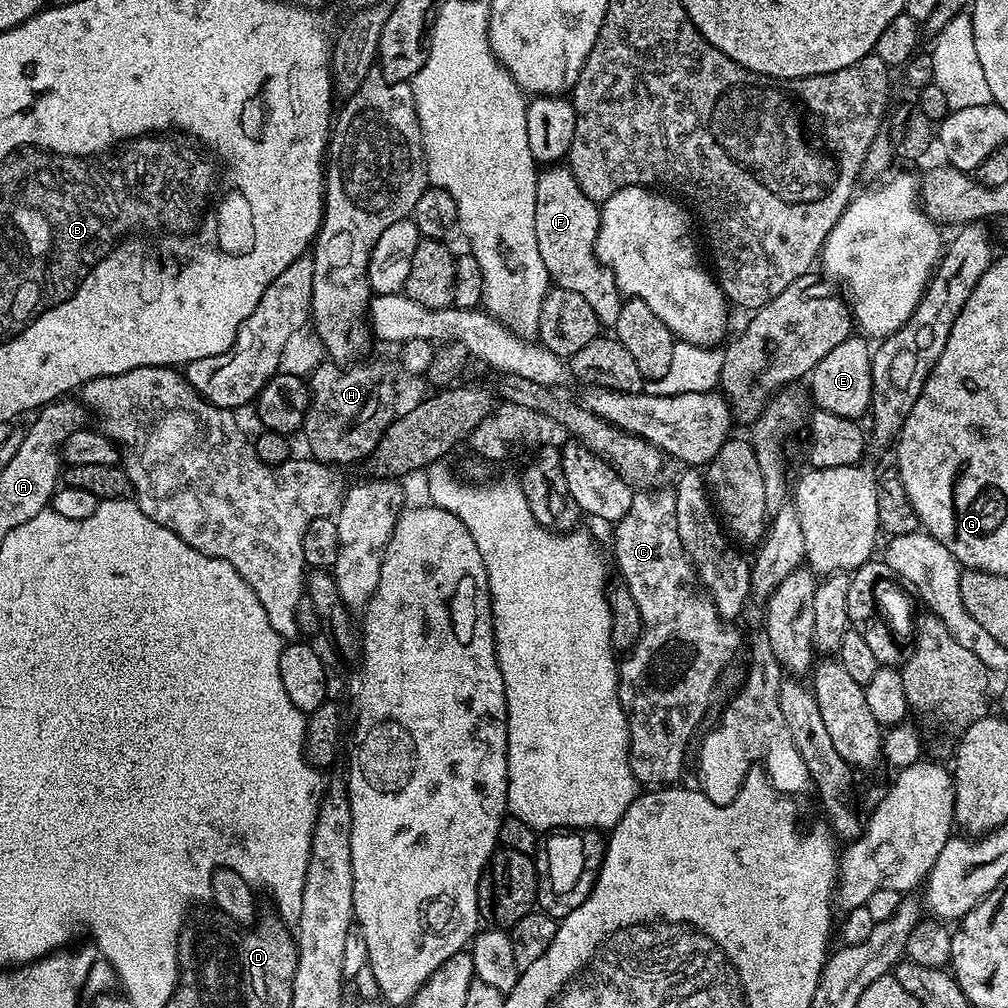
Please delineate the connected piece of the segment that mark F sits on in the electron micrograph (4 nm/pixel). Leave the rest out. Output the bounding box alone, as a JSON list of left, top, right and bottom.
[534,166,624,326]

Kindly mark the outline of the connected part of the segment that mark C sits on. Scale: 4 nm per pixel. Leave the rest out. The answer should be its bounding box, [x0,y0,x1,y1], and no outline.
[612,486,740,786]

